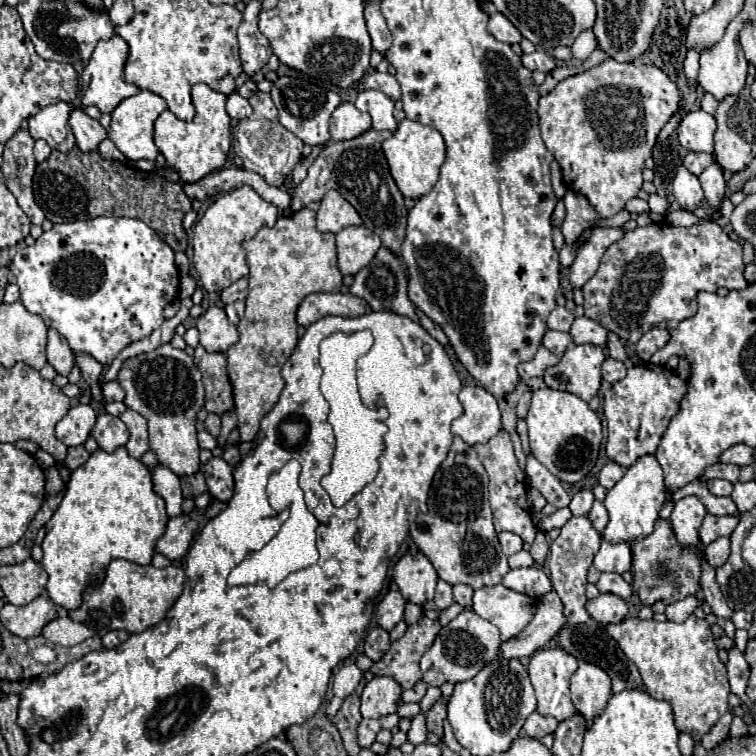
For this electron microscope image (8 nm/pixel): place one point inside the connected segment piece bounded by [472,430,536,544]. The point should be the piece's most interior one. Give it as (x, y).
(507, 486)

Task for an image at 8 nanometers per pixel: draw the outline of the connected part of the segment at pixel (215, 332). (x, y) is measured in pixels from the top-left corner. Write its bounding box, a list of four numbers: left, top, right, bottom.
[196,306,238,352]

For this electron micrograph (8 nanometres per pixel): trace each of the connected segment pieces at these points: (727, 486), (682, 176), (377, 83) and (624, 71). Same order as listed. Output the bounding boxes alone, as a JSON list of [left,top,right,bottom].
[[708,478,734,496],[672,166,704,210],[364,70,402,102],[538,58,678,220]]

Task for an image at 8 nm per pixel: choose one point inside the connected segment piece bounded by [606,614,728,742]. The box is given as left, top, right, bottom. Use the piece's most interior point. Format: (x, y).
(679, 663)

